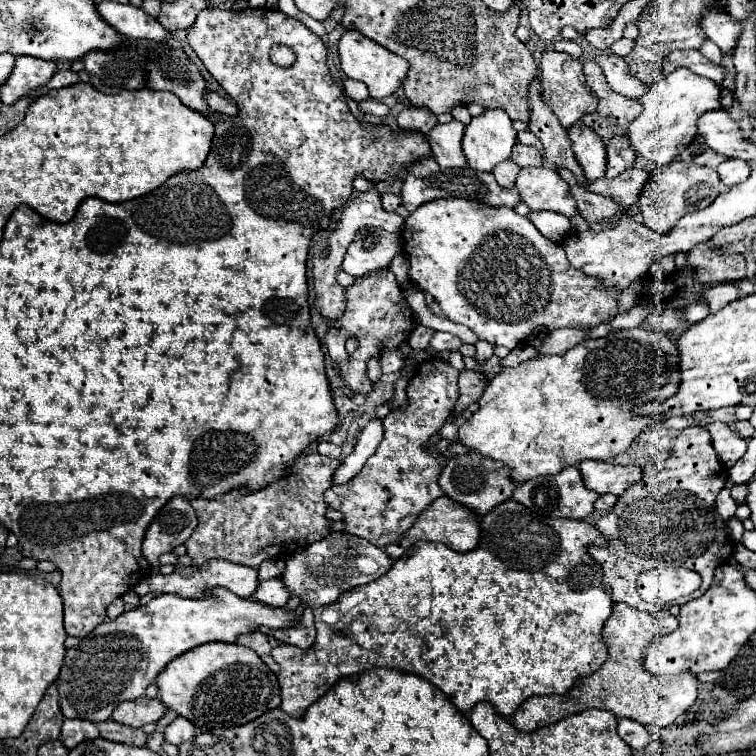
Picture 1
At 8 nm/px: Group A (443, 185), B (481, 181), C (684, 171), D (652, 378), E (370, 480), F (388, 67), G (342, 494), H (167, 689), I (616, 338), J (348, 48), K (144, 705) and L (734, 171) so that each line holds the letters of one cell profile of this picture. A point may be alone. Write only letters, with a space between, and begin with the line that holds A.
A B
C
D I
E G
F J
H
K
L

